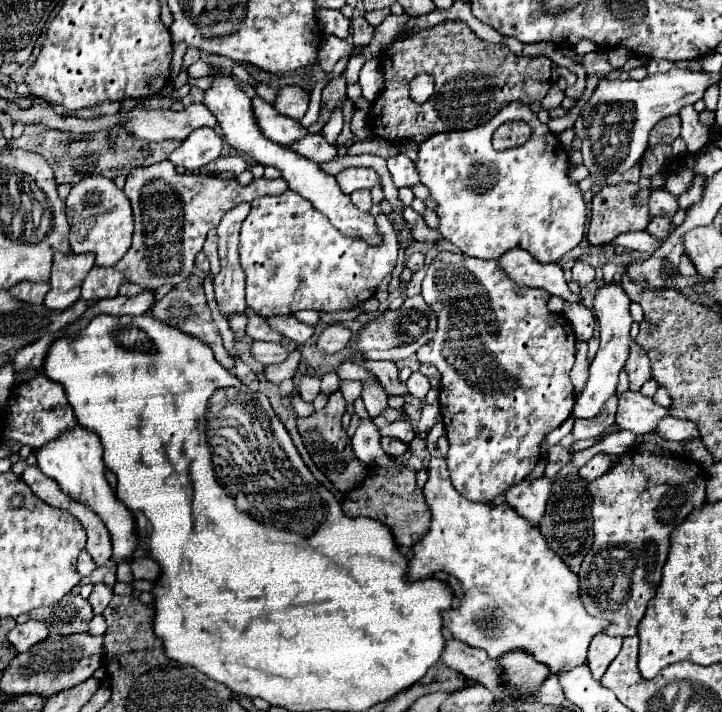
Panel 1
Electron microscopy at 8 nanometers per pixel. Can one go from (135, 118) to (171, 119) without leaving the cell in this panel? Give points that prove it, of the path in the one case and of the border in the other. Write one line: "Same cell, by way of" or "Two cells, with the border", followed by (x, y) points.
Same cell, by way of (153, 118)

